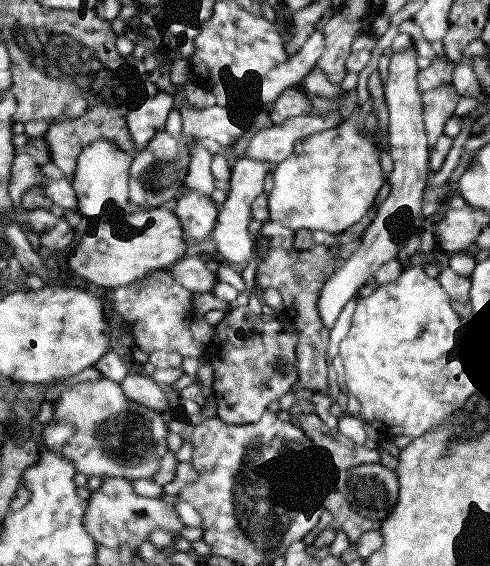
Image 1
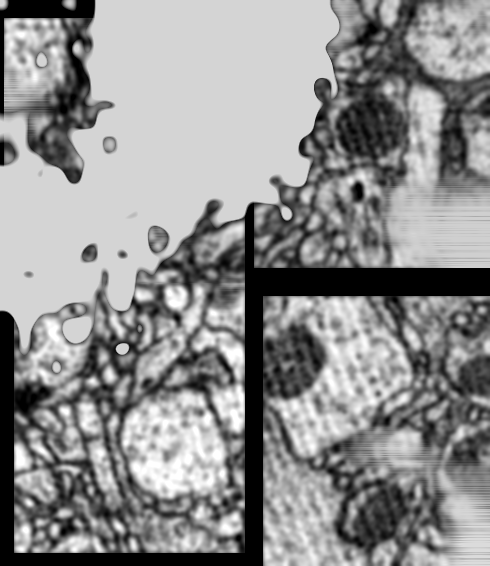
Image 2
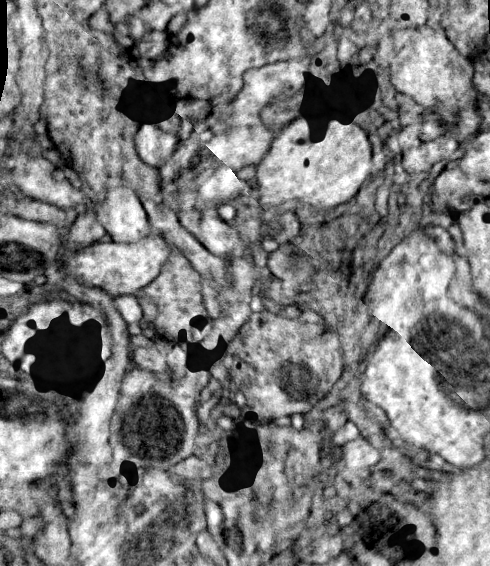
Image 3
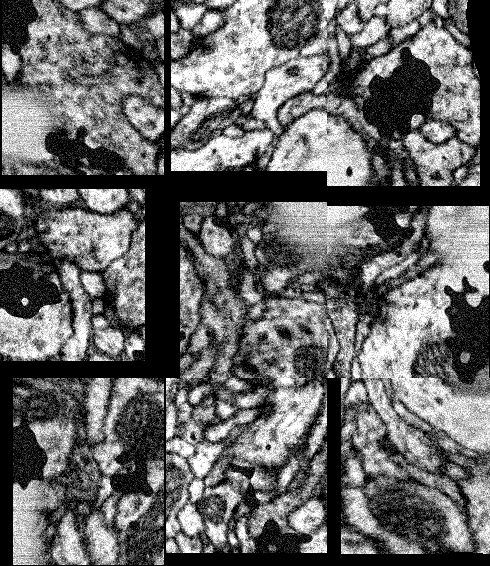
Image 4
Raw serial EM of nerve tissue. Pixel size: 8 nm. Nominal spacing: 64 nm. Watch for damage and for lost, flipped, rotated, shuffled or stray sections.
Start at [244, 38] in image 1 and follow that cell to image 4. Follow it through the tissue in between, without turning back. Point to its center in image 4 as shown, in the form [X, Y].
[275, 20]

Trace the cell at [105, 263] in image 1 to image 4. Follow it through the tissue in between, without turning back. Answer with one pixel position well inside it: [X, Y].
[93, 241]

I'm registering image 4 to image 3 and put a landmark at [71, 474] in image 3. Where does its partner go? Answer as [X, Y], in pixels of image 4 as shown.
[77, 470]

